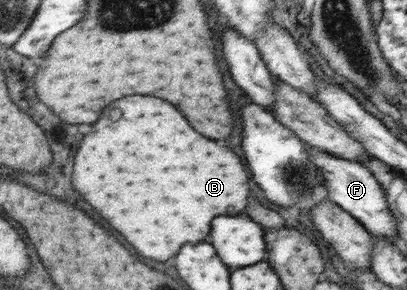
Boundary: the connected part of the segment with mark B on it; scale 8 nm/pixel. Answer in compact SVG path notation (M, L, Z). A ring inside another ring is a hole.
M132 95L132 97L124 97L120 101L116 101L116 107L120 109L114 109L110 113L106 113L100 123L96 125L96 133L88 135L82 143L82 149L78 153L78 159L76 159L76 187L88 197L90 203L94 203L94 207L116 227L120 229L128 239L130 243L146 257L156 257L160 261L168 261L172 257L176 257L186 243L200 243L204 241L206 237L210 237L212 233L212 223L216 217L220 215L236 215L236 213L242 213L248 205L250 205L250 195L252 195L252 185L250 185L250 175L248 175L248 169L244 165L244 161L240 159L238 153L234 153L230 147L222 147L218 141L202 135L200 131L196 131L190 121L186 119L186 115L170 101L166 99L160 99L160 97L148 97L148 95Z

